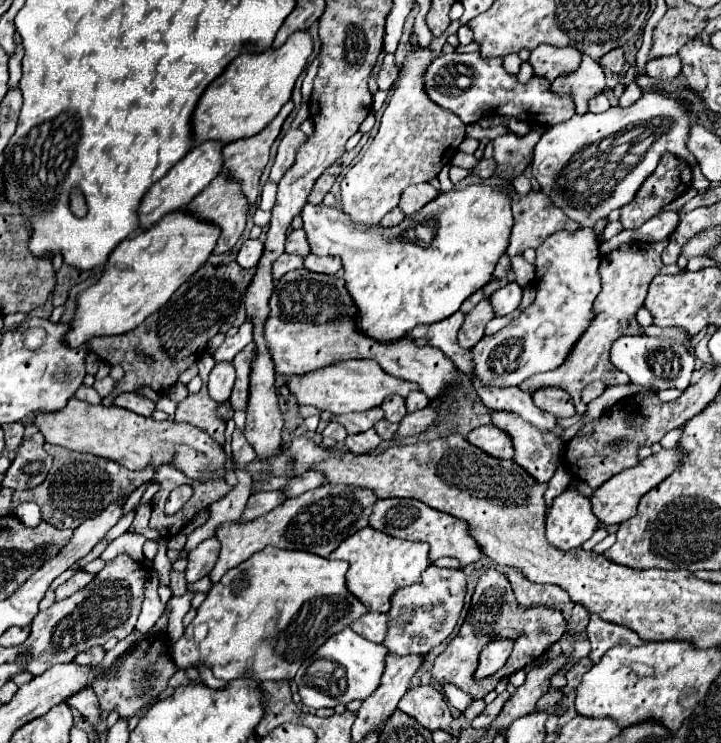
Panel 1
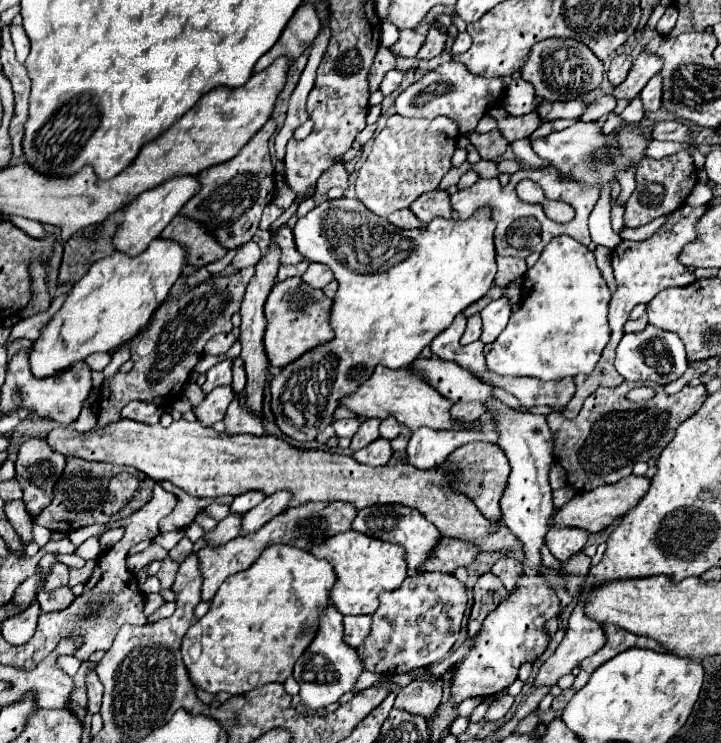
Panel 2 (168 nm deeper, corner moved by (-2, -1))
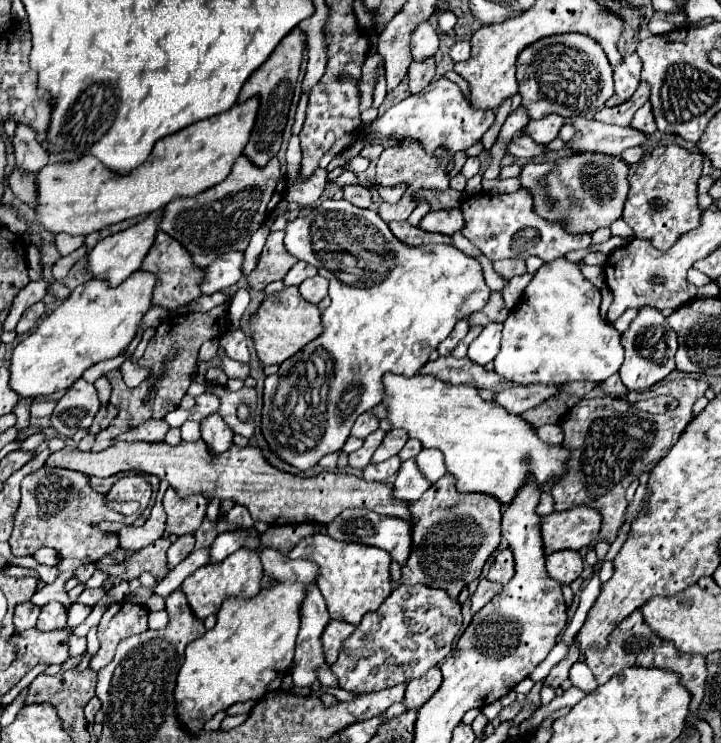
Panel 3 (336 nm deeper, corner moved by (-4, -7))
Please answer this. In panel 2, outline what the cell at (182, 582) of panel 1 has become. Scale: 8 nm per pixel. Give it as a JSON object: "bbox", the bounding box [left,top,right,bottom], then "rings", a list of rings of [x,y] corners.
{"bbox":[157,556,179,588],"rings":[[[169,556],[163,560],[163,564],[161,564],[159,572],[157,572],[157,578],[159,578],[163,588],[171,588],[173,580],[175,580],[175,574],[177,574],[177,568],[179,568],[179,562],[171,560]]]}

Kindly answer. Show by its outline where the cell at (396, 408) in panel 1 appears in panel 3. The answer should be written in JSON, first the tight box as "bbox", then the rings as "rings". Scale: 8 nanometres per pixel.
{"bbox":[371,428,409,462],"rings":[[[393,428],[391,432],[387,432],[385,438],[383,438],[383,442],[381,442],[381,446],[375,450],[371,462],[383,462],[383,460],[387,460],[389,456],[399,454],[399,450],[405,446],[407,438],[409,438],[409,436],[407,436],[405,430],[395,430],[395,428]]]}

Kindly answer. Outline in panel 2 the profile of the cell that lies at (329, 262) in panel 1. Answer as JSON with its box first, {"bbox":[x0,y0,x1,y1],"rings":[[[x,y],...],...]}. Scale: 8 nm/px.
{"bbox":[301,264,333,288],"rings":[[[309,264],[309,268],[301,276],[301,280],[305,284],[309,284],[311,288],[323,288],[333,280],[333,272],[325,264]]]}

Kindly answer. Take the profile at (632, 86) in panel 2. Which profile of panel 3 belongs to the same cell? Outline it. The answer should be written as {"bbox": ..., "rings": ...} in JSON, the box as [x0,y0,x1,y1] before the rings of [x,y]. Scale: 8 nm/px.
{"bbox":[595,82,651,126],"rings":[[[641,82],[637,92],[627,102],[619,104],[619,106],[613,106],[613,108],[601,108],[595,114],[595,120],[607,122],[607,124],[617,124],[617,126],[629,126],[631,120],[633,120],[633,114],[649,100],[649,94],[651,94],[649,84]]]}

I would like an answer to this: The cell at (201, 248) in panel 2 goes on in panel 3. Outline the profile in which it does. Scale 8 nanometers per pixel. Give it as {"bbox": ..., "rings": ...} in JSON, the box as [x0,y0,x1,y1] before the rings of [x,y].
{"bbox":[143,232,205,310],"rings":[[[157,232],[155,244],[149,250],[147,258],[143,260],[143,270],[151,270],[159,274],[159,286],[155,288],[155,298],[153,304],[161,304],[167,310],[173,310],[185,302],[191,302],[193,298],[201,296],[201,284],[205,282],[205,268],[199,268],[193,258],[191,252],[187,252],[185,246],[181,246],[175,238],[171,238],[167,232]]]}

